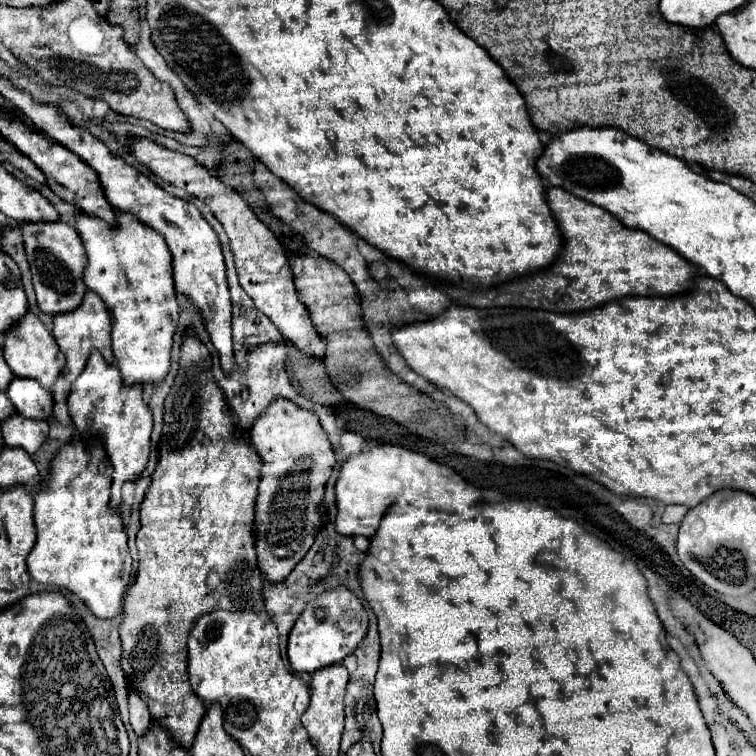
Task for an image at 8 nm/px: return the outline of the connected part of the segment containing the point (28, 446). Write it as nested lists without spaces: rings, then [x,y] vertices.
[[[16,414],[16,420],[12,420],[12,424],[4,424],[2,434],[6,446],[22,448],[30,456],[34,456],[40,450],[40,446],[48,440],[48,422],[24,420],[24,416]]]

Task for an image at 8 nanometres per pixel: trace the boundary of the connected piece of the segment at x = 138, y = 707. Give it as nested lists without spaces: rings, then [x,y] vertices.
[[[130,692],[130,724],[138,738],[144,738],[150,732],[150,712],[146,702],[140,700],[134,692]]]

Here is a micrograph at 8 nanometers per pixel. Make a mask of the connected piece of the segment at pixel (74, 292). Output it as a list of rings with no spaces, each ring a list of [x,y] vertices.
[[[62,222],[22,224],[22,234],[40,310],[50,316],[76,310],[86,294],[86,284],[82,278],[86,268],[86,250],[80,234],[72,226],[66,226]]]

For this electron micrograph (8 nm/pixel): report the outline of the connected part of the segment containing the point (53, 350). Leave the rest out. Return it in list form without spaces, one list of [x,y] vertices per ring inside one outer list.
[[[28,312],[28,316],[20,322],[20,328],[16,332],[10,332],[6,336],[4,358],[6,358],[6,364],[12,368],[12,372],[16,376],[36,380],[44,390],[52,390],[54,382],[62,374],[62,368],[66,366],[66,356],[58,348],[54,336],[46,330],[46,326],[32,312]]]

